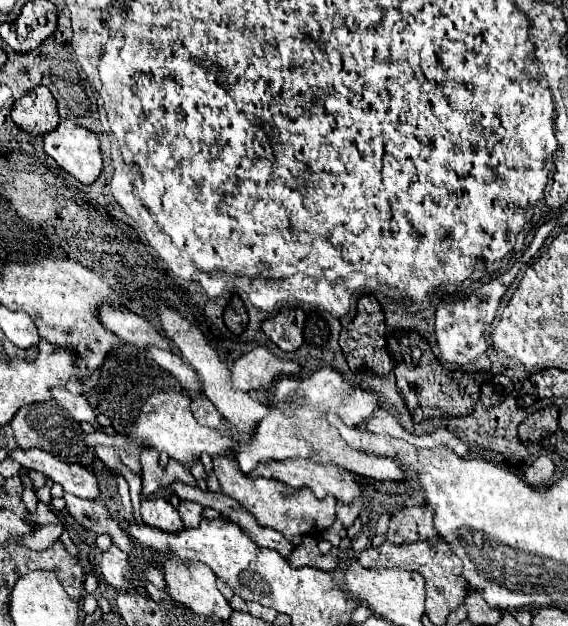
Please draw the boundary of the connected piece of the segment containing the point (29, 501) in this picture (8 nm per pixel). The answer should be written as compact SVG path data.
M23 486L21 500L23 500L23 504L25 504L25 508L27 508L29 512L34 512L36 510L38 499L35 489L31 489L29 486Z

